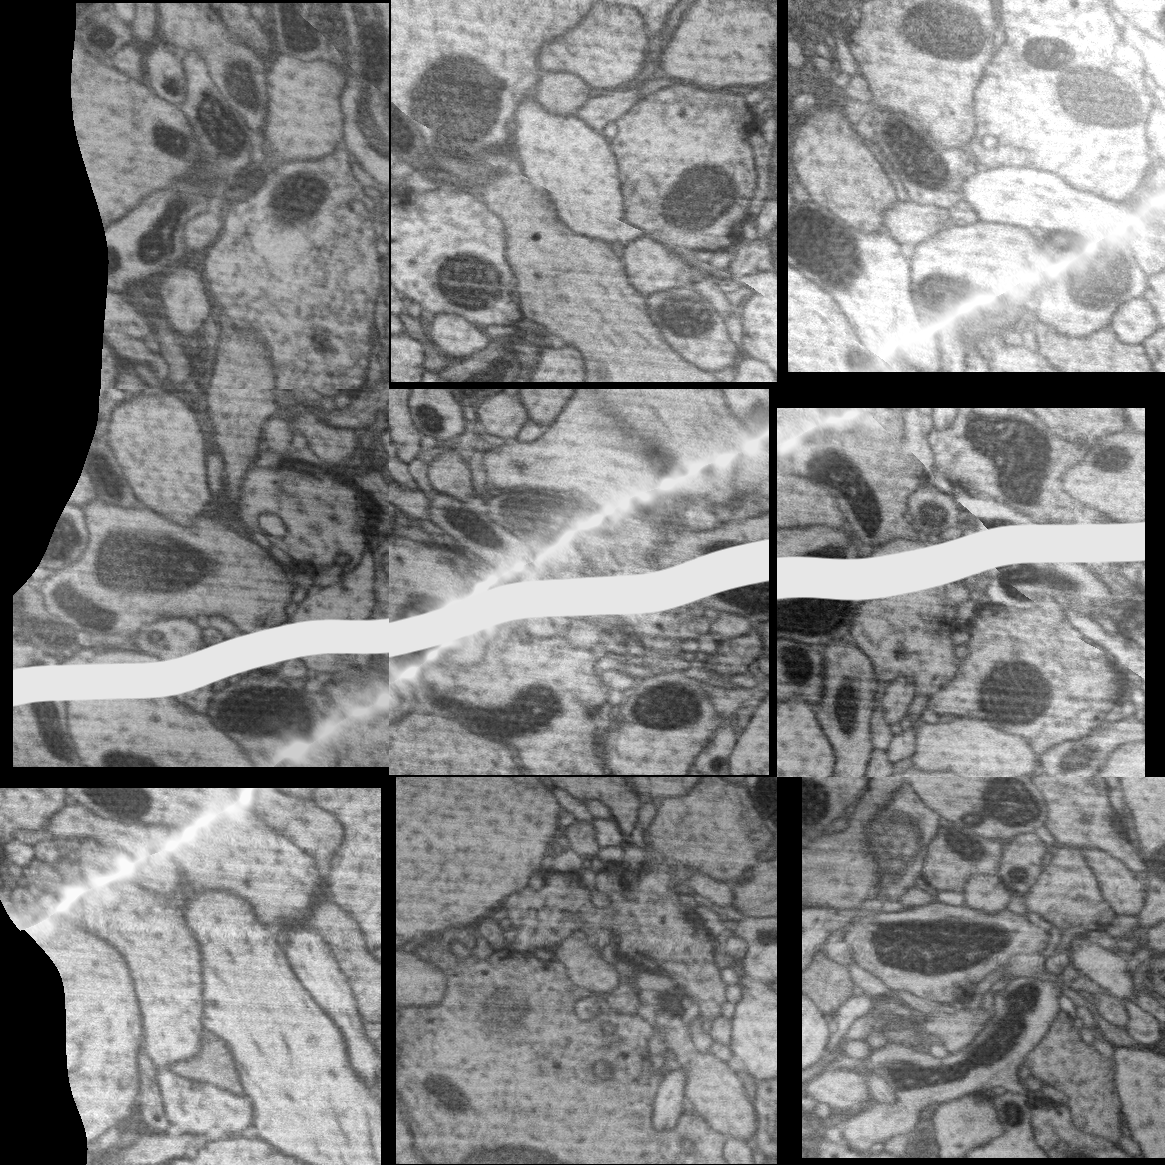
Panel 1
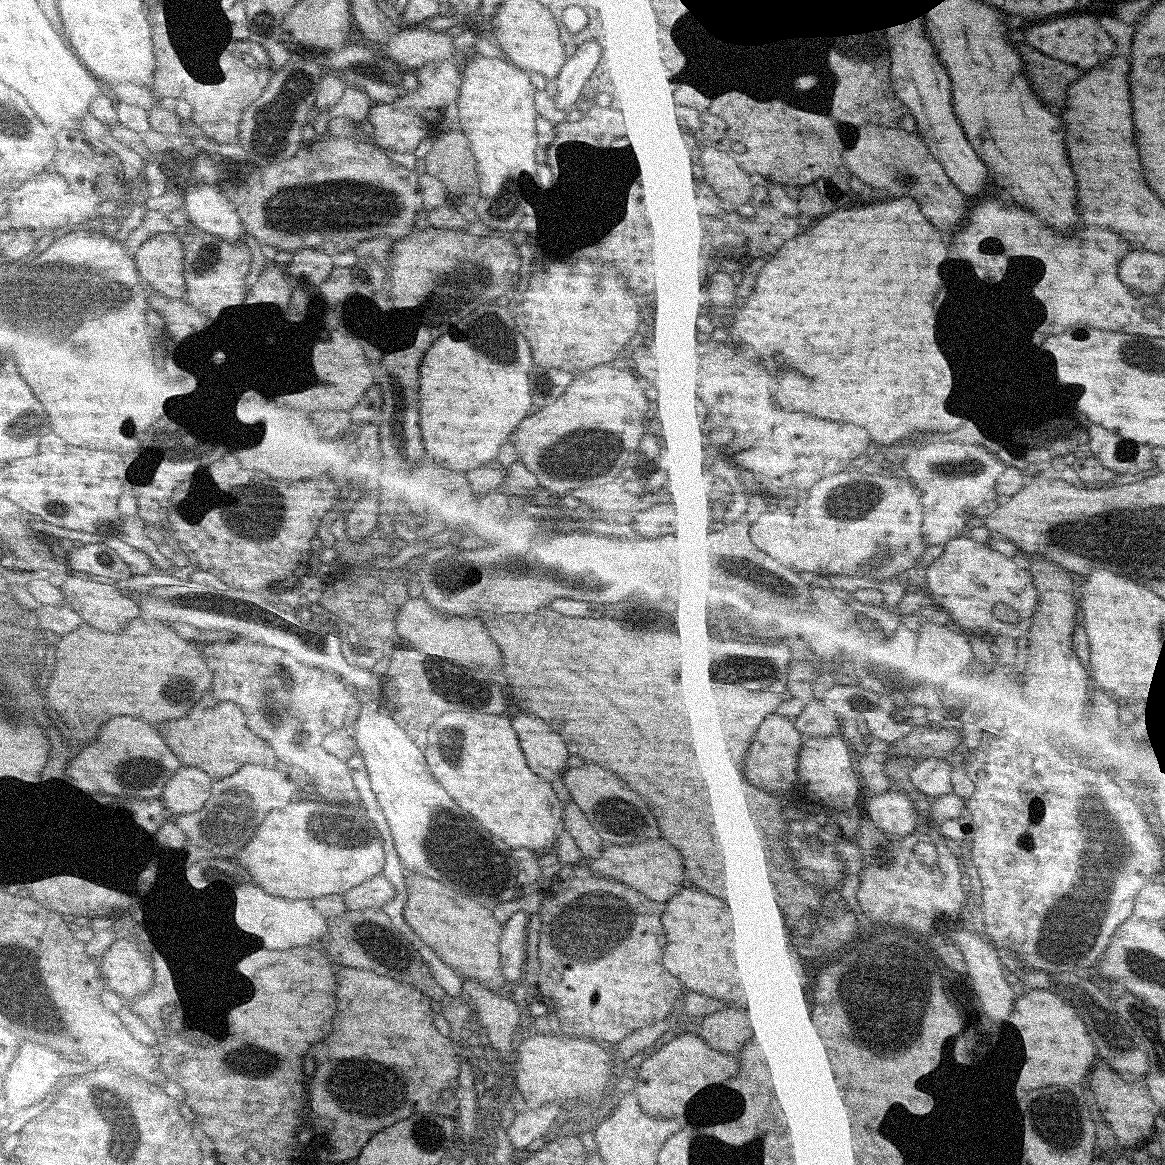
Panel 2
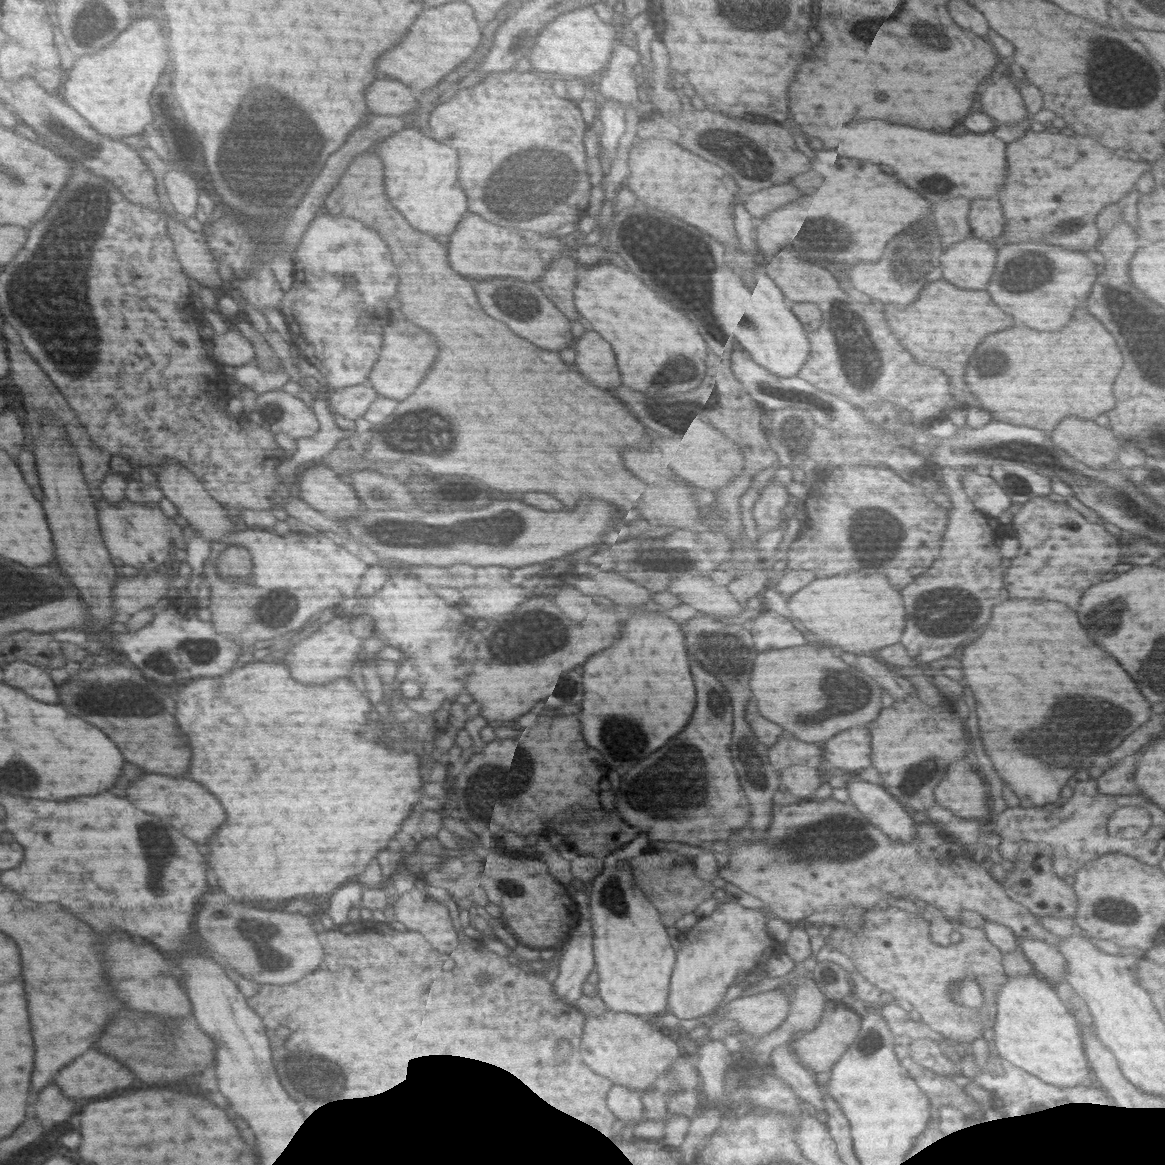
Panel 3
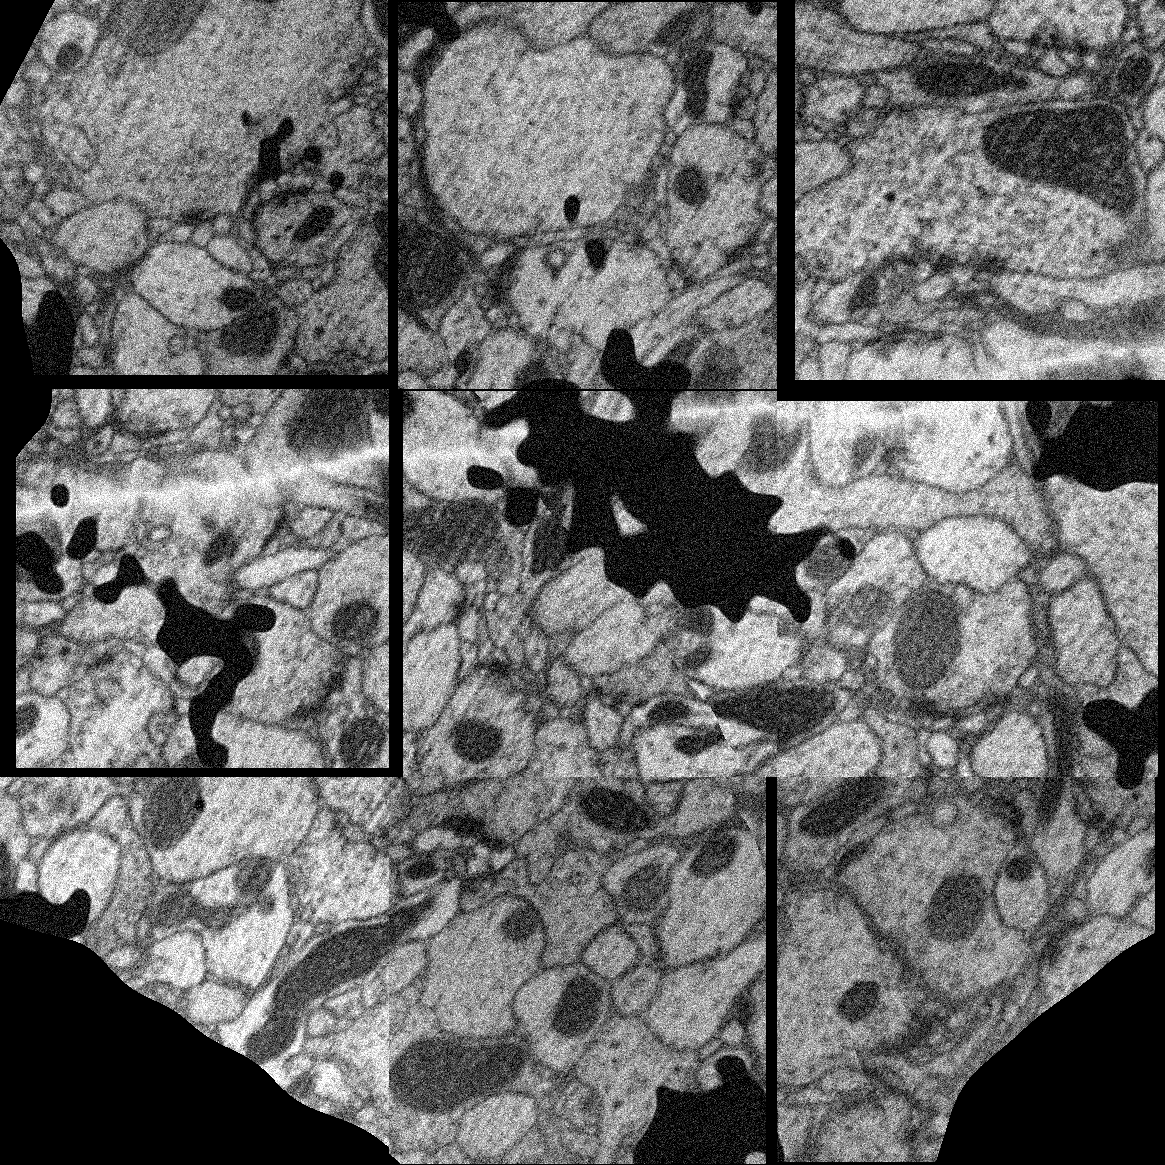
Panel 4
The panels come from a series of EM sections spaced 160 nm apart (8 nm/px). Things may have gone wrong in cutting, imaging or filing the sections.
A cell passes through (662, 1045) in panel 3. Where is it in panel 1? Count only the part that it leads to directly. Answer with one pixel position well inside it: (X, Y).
(718, 1093)

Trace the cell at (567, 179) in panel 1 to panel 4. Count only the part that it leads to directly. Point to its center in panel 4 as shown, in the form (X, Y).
(982, 553)

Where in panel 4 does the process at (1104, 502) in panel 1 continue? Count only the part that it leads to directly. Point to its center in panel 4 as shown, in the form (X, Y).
(476, 965)

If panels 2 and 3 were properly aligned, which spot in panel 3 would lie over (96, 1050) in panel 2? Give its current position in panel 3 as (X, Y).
(1016, 1)

